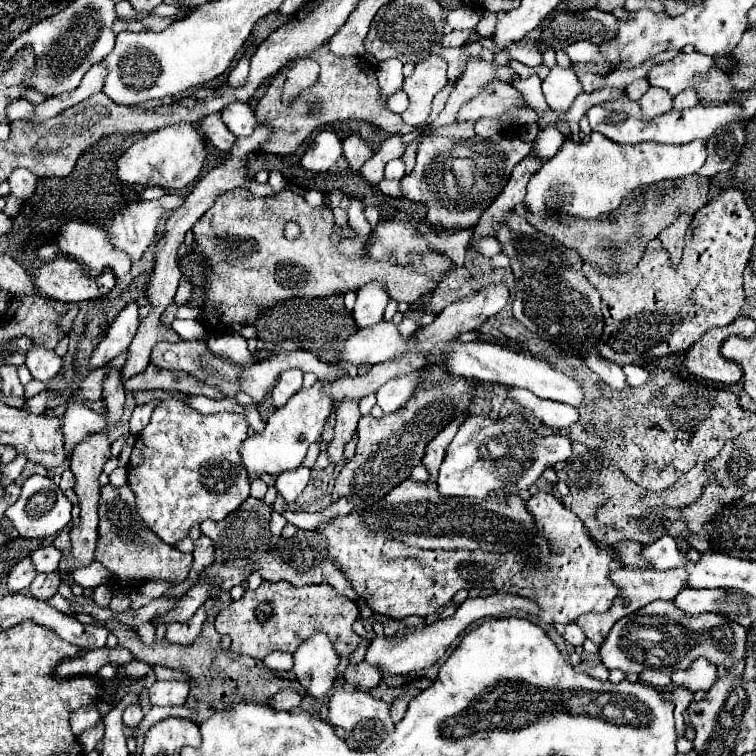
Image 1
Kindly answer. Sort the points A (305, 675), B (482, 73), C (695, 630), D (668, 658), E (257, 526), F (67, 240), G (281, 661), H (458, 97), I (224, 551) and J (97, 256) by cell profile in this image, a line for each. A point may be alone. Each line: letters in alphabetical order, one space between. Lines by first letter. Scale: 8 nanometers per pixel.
A
B H
C D
E I
F J
G

